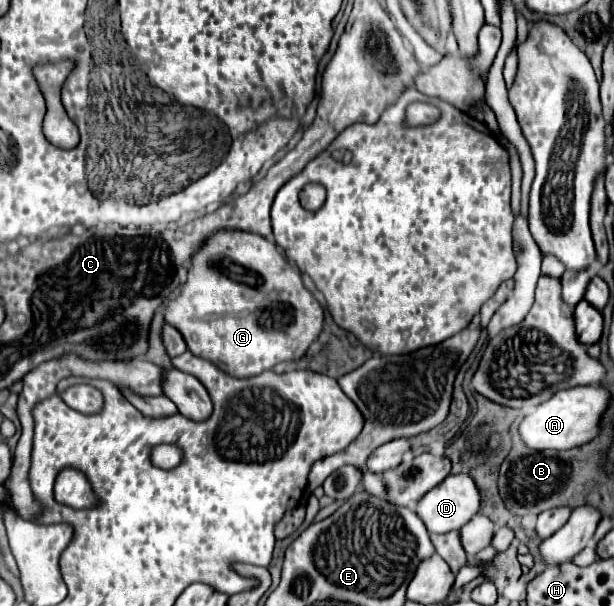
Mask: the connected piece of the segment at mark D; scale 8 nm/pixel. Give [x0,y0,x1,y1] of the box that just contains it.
[416,473,480,533]

